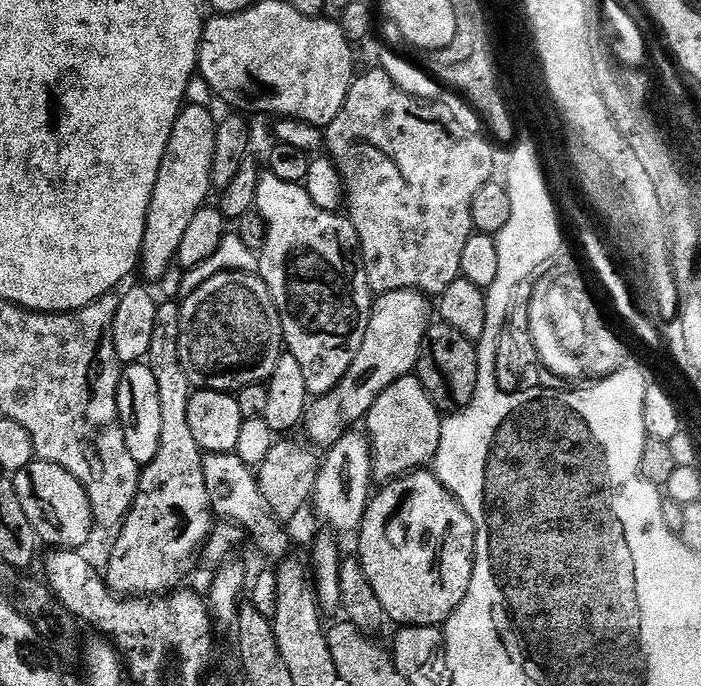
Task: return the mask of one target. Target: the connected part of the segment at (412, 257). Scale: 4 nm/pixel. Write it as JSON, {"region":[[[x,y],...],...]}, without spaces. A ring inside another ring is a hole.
{"region":[[[380,66],[374,67],[373,72],[361,71],[350,86],[350,94],[334,122],[330,122],[326,129],[326,152],[344,180],[346,193],[346,215],[351,220],[354,230],[360,239],[360,254],[364,257],[364,269],[373,293],[393,292],[415,288],[429,298],[439,298],[455,280],[461,279],[462,249],[474,234],[472,226],[472,207],[474,194],[482,190],[482,186],[493,183],[496,172],[496,148],[455,108],[452,104],[440,104],[432,100],[422,100],[416,96],[404,93],[390,74],[384,72]]]}

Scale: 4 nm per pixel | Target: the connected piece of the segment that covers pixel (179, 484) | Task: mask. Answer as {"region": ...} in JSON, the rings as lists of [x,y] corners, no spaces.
{"region":[[[168,298],[160,304],[158,322],[154,326],[154,342],[150,342],[146,363],[158,378],[158,396],[162,398],[162,446],[158,448],[154,462],[143,465],[136,500],[124,523],[119,525],[120,537],[108,556],[106,583],[113,592],[124,598],[151,598],[179,589],[214,527],[212,499],[204,473],[205,453],[190,430],[188,407],[194,389],[180,357],[180,304],[175,299]]]}

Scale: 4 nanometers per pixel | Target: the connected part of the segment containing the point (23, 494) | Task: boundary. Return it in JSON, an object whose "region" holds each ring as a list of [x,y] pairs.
{"region":[[[33,458],[30,466],[14,473],[14,483],[18,502],[22,502],[22,510],[26,510],[26,518],[30,518],[30,526],[34,526],[37,537],[44,540],[56,550],[80,550],[92,536],[94,517],[92,503],[78,478],[70,474],[62,466],[49,460]]]}

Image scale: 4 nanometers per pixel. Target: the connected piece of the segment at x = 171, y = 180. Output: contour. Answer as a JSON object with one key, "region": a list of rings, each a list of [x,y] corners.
{"region":[[[188,104],[181,108],[180,117],[174,122],[174,130],[170,134],[170,142],[166,146],[166,154],[162,162],[162,170],[158,170],[158,182],[154,186],[154,194],[148,211],[148,226],[144,235],[144,246],[140,251],[139,271],[152,282],[167,274],[168,269],[176,264],[178,246],[182,246],[182,238],[194,214],[209,203],[208,191],[213,191],[212,163],[215,160],[215,138],[218,125],[217,117],[211,116],[208,108],[197,104]]]}

